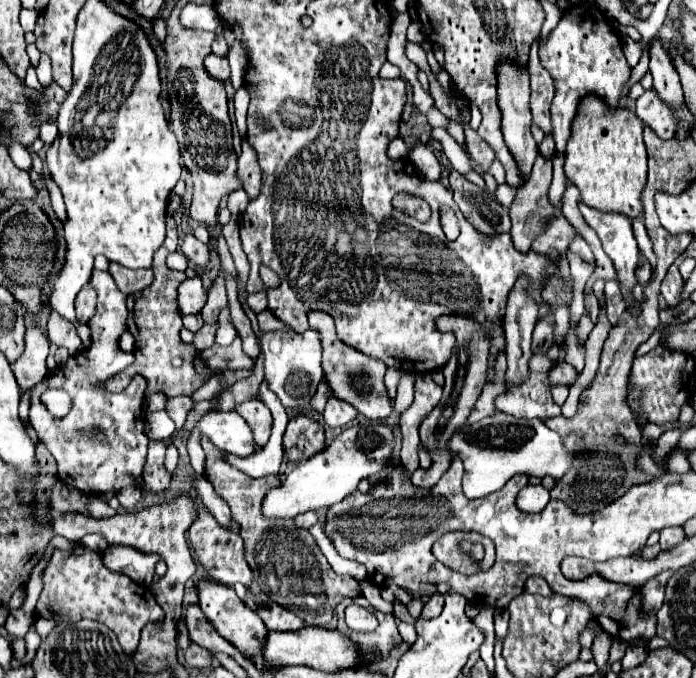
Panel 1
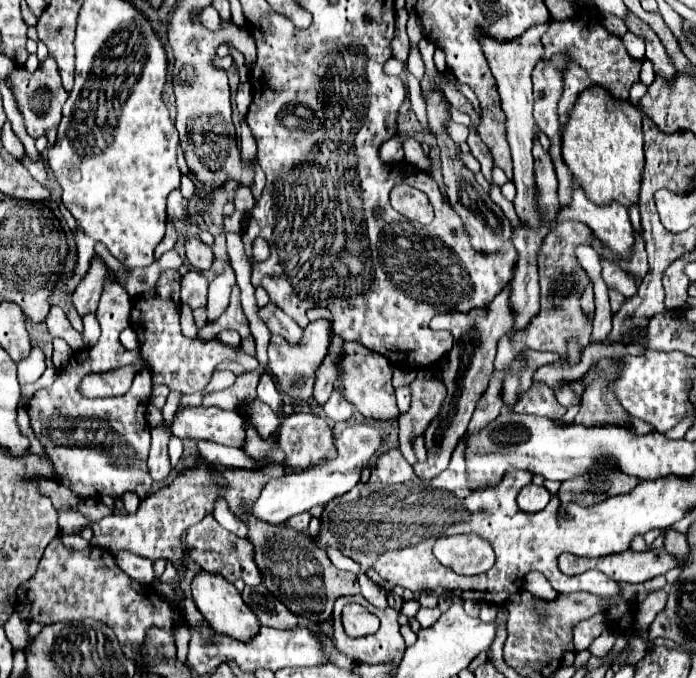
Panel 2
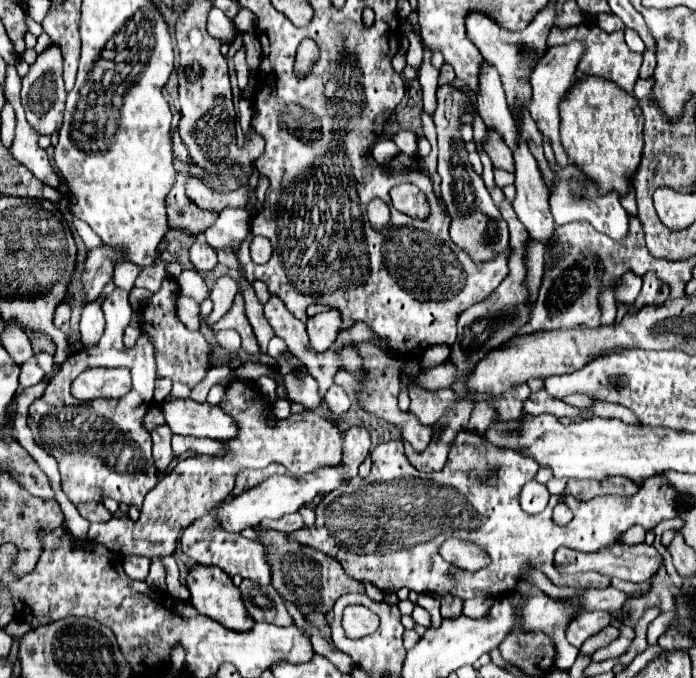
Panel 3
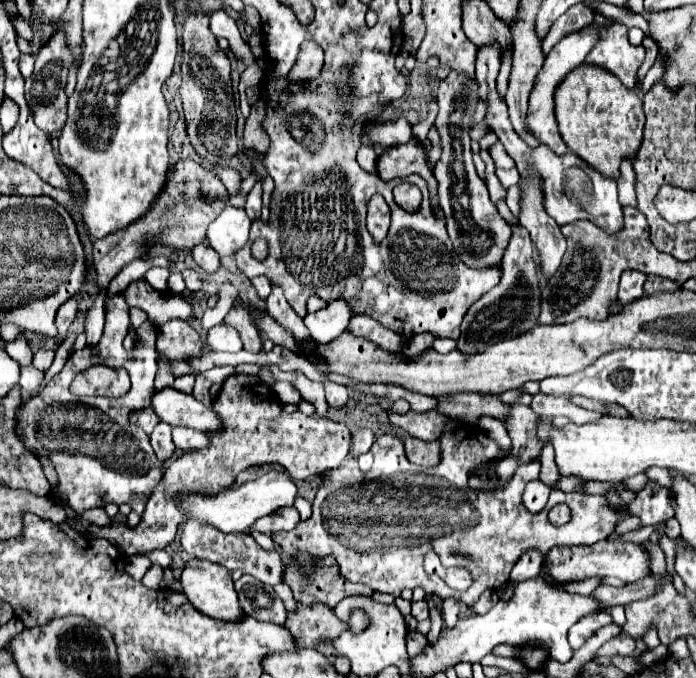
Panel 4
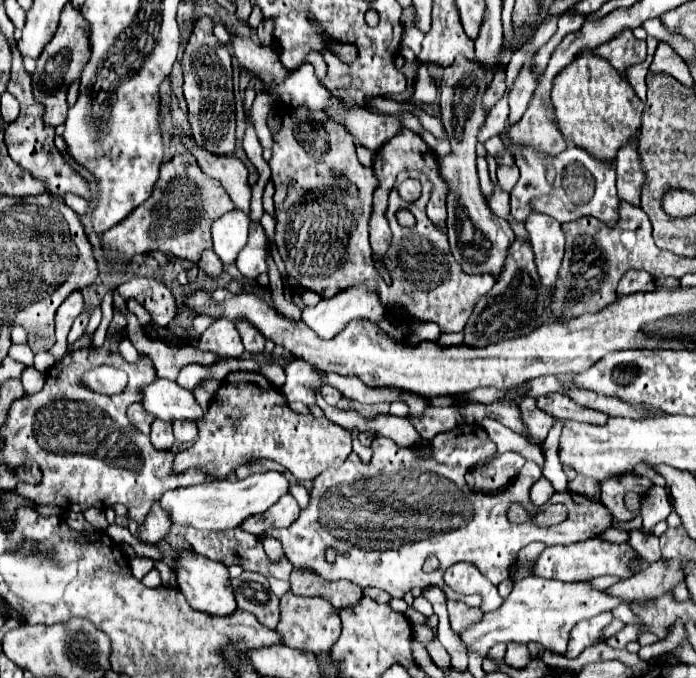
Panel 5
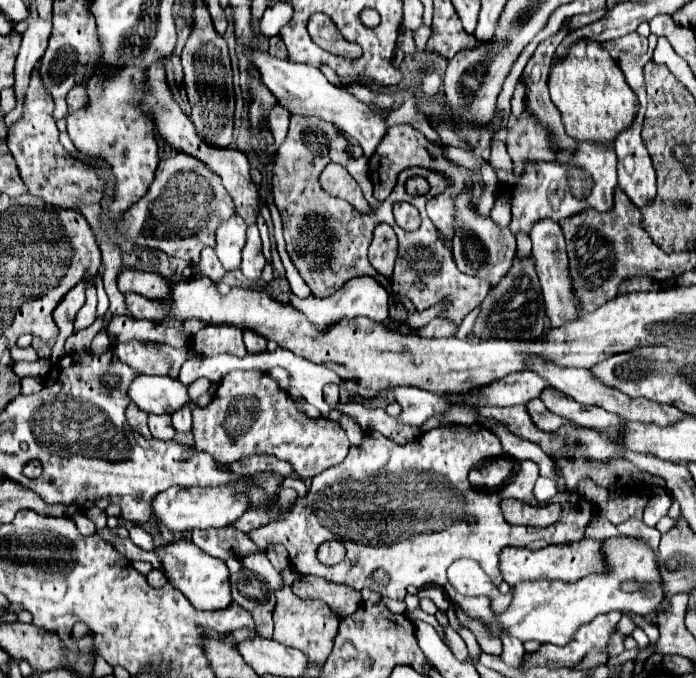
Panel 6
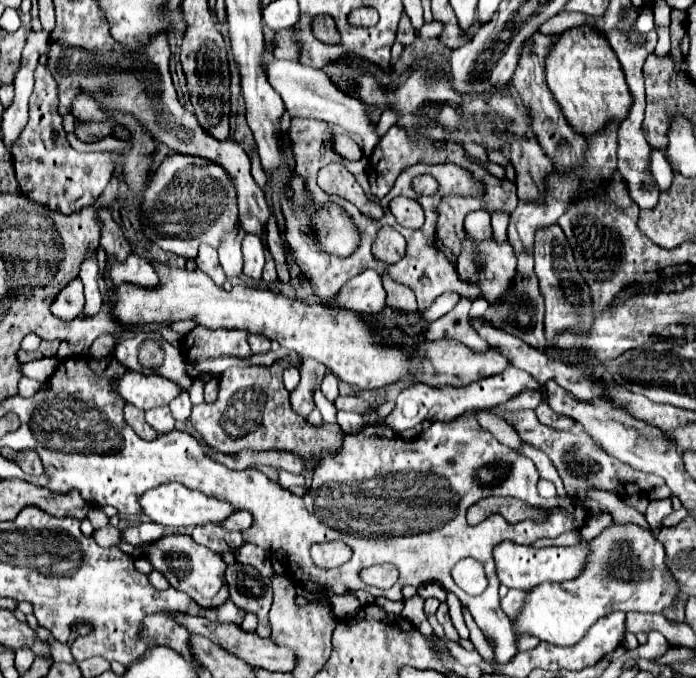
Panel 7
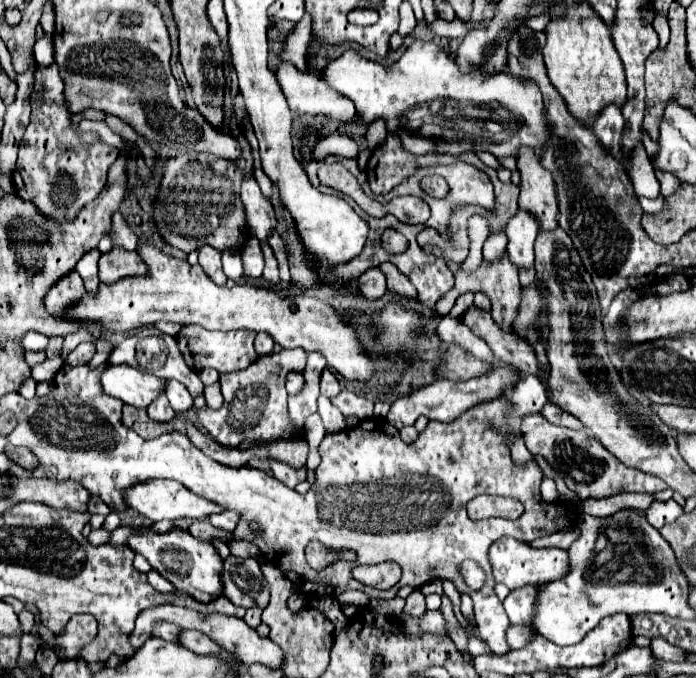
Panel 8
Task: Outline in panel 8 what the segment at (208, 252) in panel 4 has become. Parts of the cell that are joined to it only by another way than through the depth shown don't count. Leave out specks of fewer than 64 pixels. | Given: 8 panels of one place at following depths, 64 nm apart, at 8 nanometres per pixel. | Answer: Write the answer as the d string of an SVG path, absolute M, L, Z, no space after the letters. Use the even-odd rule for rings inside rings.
M202 246L200 248L200 260L198 260L198 264L204 268L204 272L206 272L206 276L210 280L214 280L216 284L226 284L228 278L222 272L220 258L222 258L222 254L218 250L214 250L210 246Z

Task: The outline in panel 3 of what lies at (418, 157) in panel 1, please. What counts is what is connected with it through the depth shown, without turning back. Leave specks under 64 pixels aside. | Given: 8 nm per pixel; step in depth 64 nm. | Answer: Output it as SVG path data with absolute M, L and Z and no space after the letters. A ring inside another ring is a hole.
M400 130L398 134L392 136L392 142L400 148L400 152L408 152L408 154L414 154L418 150L418 140L414 140L416 134L412 134L410 130Z

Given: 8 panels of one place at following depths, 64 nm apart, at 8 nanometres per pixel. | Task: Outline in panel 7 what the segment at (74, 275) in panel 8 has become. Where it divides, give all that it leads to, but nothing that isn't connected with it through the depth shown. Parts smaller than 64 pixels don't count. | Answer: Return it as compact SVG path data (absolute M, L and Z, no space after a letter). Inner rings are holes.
M74 278L72 282L68 282L62 292L58 292L56 300L52 302L50 312L54 316L60 316L64 320L72 320L76 318L80 312L84 310L84 290L82 290L82 280Z

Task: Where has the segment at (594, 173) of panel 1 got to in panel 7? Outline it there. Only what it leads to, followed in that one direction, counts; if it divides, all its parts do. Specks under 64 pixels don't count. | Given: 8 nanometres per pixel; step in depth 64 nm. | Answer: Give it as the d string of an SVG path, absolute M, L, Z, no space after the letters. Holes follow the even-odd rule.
M588 24L568 28L556 36L546 60L546 82L562 106L564 116L568 116L570 126L584 136L598 132L608 120L622 122L632 104L616 54L612 52L606 36Z

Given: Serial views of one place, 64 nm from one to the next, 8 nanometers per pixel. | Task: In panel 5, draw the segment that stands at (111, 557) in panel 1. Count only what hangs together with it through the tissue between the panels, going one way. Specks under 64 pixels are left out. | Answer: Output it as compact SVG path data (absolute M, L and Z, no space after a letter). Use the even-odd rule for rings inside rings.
M134 558L134 560L130 562L130 568L132 568L132 574L134 574L136 578L144 578L144 576L154 568L154 562L148 560L148 558Z

